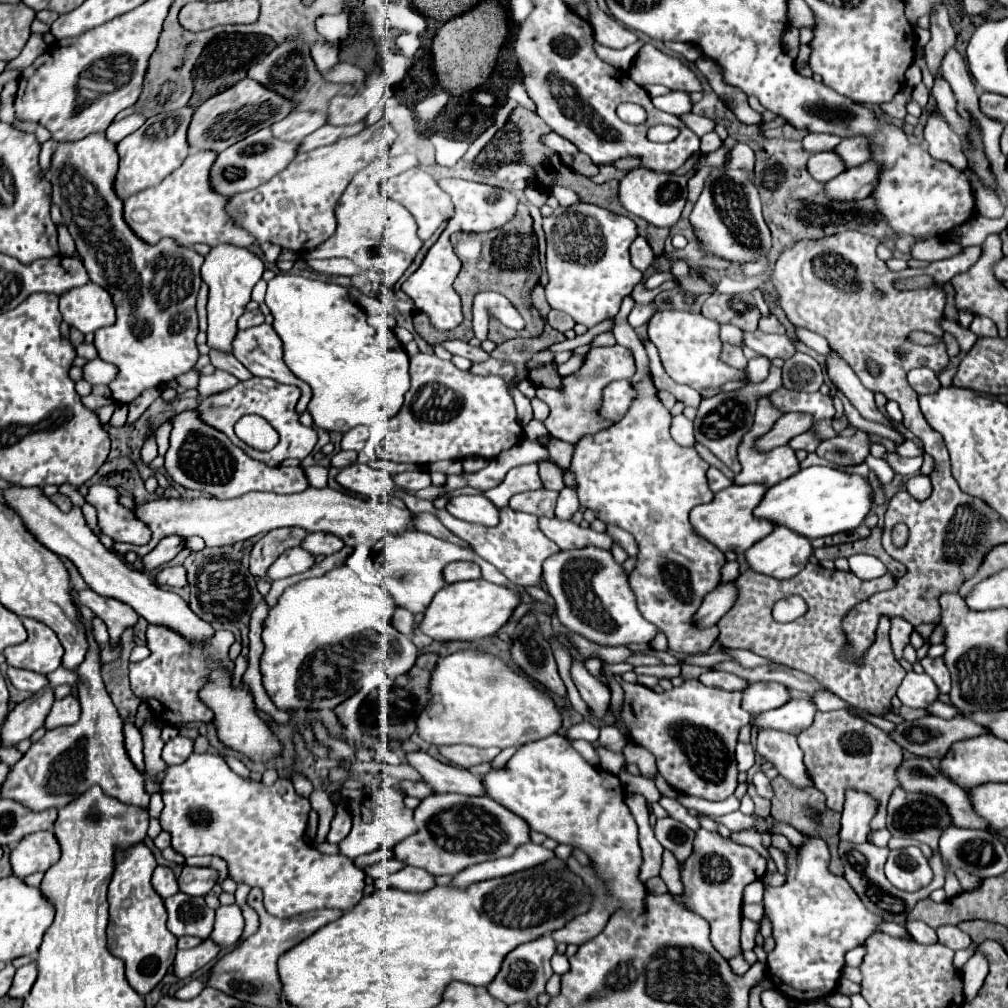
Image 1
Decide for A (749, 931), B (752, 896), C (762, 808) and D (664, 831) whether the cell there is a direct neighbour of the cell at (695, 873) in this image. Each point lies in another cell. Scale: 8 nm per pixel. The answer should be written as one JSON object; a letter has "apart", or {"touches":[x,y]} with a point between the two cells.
{"A":{"touches":[740,935]},"B":{"touches":[746,886]},"C":"apart","D":{"touches":[692,848]}}

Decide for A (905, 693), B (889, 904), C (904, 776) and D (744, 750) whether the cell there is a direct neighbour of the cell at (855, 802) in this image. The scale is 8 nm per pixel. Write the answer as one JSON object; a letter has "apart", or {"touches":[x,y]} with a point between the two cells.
{"A":"apart","B":{"touches":[852,842]},"C":"apart","D":"apart"}

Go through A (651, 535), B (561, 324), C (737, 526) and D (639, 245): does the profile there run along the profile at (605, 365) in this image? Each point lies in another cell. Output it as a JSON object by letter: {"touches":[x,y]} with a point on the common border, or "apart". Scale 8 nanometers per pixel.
{"A":{"touches":[594,432]},"B":"apart","C":"apart","D":"apart"}

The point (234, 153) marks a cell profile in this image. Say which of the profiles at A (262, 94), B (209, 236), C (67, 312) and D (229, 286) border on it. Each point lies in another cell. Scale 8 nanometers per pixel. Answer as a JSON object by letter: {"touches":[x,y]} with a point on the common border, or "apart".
{"A":{"touches":[243,138]},"B":{"touches":[209,183]},"C":"apart","D":"apart"}

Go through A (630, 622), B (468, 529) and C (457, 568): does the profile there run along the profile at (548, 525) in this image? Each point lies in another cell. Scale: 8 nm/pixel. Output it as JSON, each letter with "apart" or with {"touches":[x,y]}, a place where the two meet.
{"A":{"touches":[585,547]},"B":{"touches":[547,536]},"C":"apart"}

